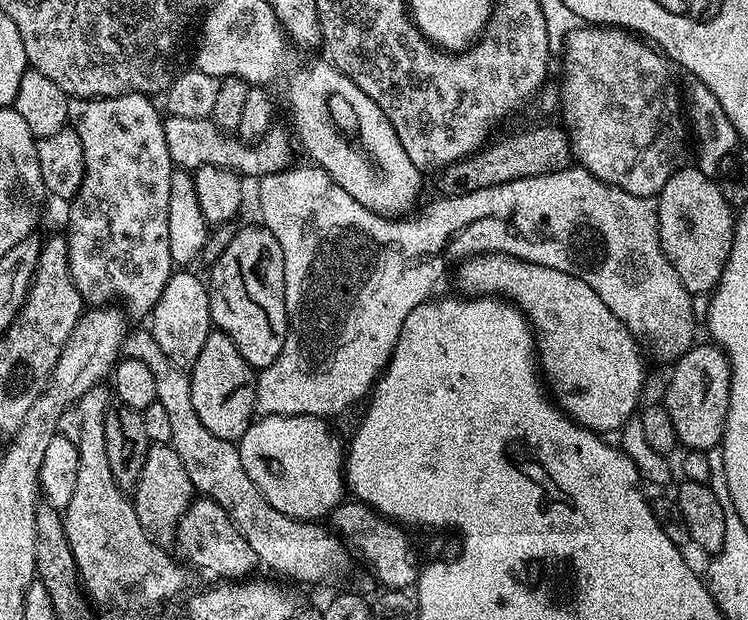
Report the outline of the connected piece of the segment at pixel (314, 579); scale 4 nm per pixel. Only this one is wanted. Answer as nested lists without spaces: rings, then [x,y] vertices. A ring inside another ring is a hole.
[[[129,331],[124,338],[122,352],[129,360],[146,362],[147,368],[154,373],[154,383],[158,386],[156,398],[162,402],[162,406],[166,406],[166,410],[170,410],[171,446],[178,454],[178,458],[182,458],[182,466],[186,466],[186,474],[190,474],[193,489],[201,497],[218,502],[218,506],[222,506],[222,510],[226,510],[230,522],[234,522],[238,534],[242,534],[242,538],[246,538],[246,543],[250,546],[250,550],[254,550],[256,559],[261,565],[265,564],[266,567],[273,568],[280,576],[289,576],[292,580],[302,580],[306,584],[316,584],[319,580],[336,580],[339,576],[347,574],[350,549],[336,535],[335,531],[329,530],[327,527],[324,529],[323,523],[295,520],[282,514],[282,510],[274,510],[274,506],[270,506],[268,499],[260,493],[258,486],[250,478],[250,474],[246,474],[246,470],[242,466],[239,447],[231,440],[214,438],[214,434],[210,434],[210,430],[206,430],[206,426],[202,426],[198,414],[194,414],[194,398],[190,398],[192,382],[189,373],[183,368],[174,366],[174,362],[170,362],[170,358],[166,358],[166,354],[162,354],[162,346],[158,346],[158,342],[154,342],[151,331]]]

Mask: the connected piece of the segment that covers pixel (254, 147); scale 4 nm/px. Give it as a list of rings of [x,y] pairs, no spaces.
[[[165,115],[164,129],[166,130],[166,150],[170,150],[172,163],[180,170],[195,170],[202,166],[222,166],[240,173],[244,178],[249,178],[248,176],[259,178],[282,172],[293,163],[293,141],[289,133],[287,131],[284,133],[279,126],[269,128],[264,139],[257,144],[244,143],[235,135],[219,128],[211,118],[178,118]]]

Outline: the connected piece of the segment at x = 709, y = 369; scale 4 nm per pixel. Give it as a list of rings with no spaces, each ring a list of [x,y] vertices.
[[[711,342],[700,343],[693,343],[687,352],[676,357],[662,397],[670,422],[674,424],[676,439],[688,450],[715,448],[723,441],[732,385],[732,367],[724,349]]]

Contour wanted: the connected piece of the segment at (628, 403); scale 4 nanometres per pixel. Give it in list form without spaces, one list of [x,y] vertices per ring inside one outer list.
[[[501,252],[469,256],[459,261],[455,272],[456,284],[465,297],[503,298],[524,313],[536,338],[538,368],[546,381],[547,391],[554,397],[556,407],[566,412],[581,428],[597,434],[609,434],[622,427],[632,415],[632,419],[637,415],[641,407],[640,395],[644,392],[644,356],[636,345],[639,344],[637,337],[623,322],[614,318],[614,314],[610,314],[610,306],[606,306],[606,302],[602,302],[602,298],[598,298],[582,278],[574,278],[574,274],[566,274],[550,266],[530,264]]]

